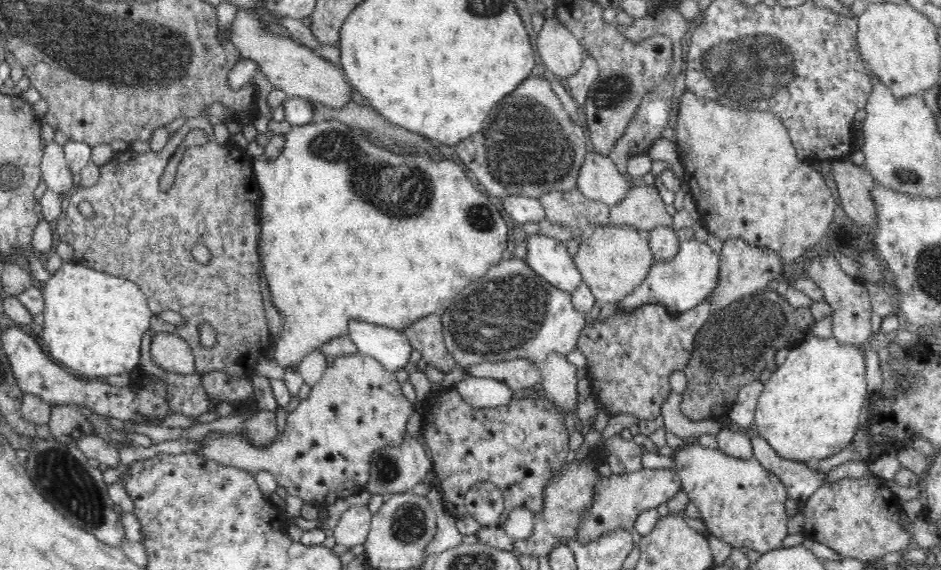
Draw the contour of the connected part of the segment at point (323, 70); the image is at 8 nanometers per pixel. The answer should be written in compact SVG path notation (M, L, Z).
M238 10L229 25L230 43L236 47L242 59L248 59L260 69L260 73L272 83L272 86L286 92L287 96L298 96L312 104L324 104L330 108L344 108L352 102L353 87L342 71L342 68L320 57L315 50L300 45L287 35L278 31L264 29L259 17L250 10Z

